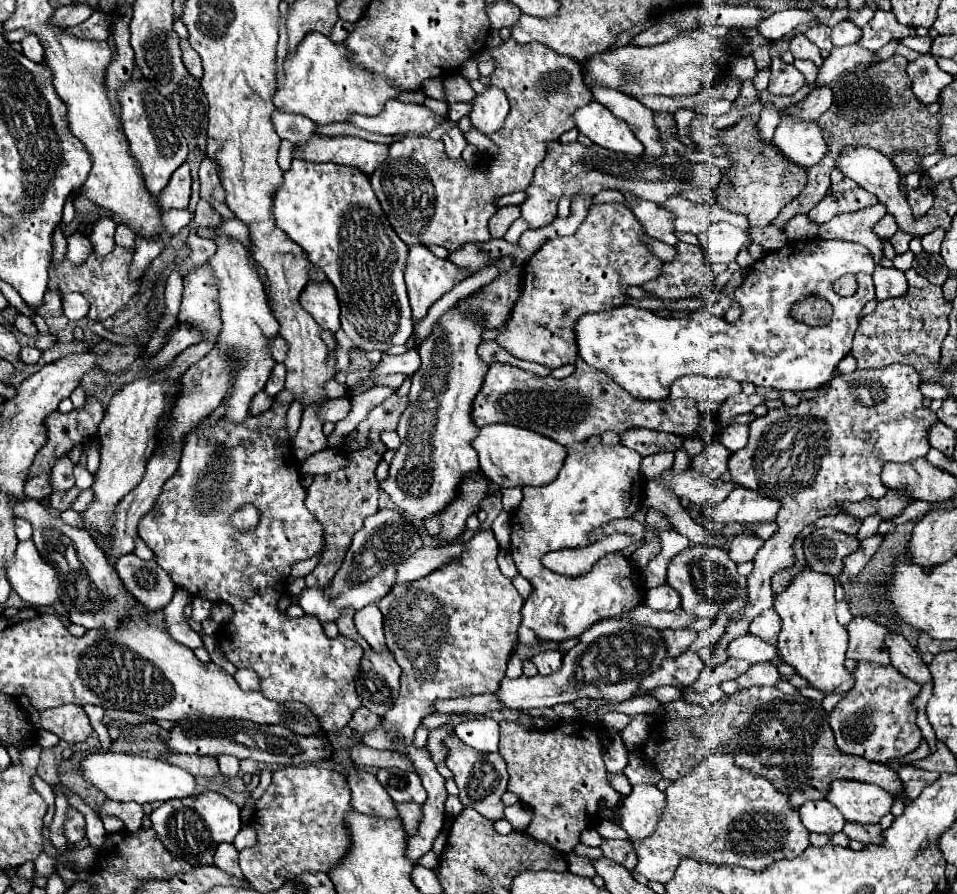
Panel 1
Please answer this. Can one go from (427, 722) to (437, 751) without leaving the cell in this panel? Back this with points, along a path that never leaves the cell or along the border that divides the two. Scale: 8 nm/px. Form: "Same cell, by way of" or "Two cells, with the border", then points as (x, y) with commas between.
Two cells, with the border (429, 732), (439, 728), (447, 728), (447, 726), (449, 726), (449, 724), (451, 723), (451, 720), (454, 718), (454, 715)

